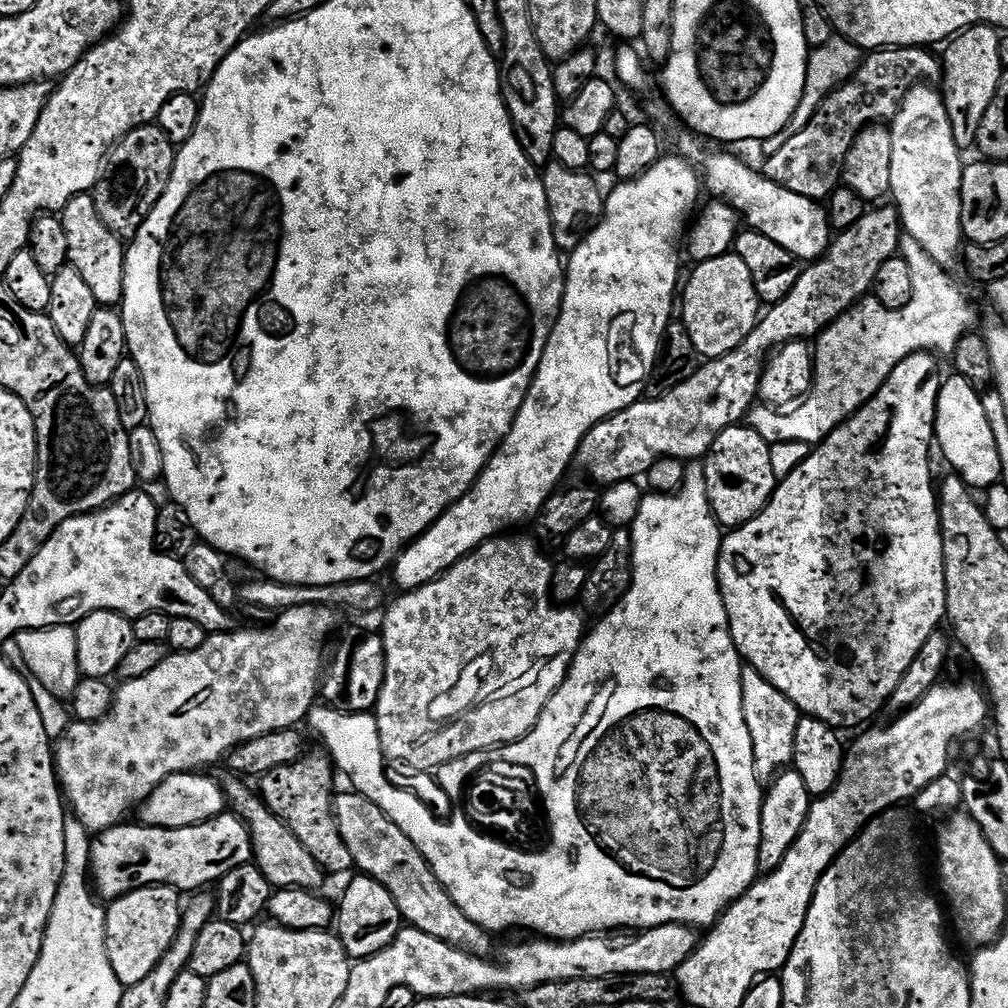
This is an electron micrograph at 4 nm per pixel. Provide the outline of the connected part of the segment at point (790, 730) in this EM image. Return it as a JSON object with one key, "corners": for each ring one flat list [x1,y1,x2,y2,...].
{"corners":[[751,666,742,674,742,710,746,714,746,726,750,730,750,742,754,746,754,770,762,782,771,782,792,764,794,758,794,734,798,734,800,709,782,694,758,670]]}

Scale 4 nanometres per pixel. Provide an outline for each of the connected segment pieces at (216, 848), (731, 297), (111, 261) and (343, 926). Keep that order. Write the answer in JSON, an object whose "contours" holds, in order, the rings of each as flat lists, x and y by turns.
{"contours":[[[235,814,217,816,215,820,185,828,155,828,139,822,121,822,93,839,90,850,90,880,94,885,95,895,104,902,114,901,139,888,151,888,154,884,175,888,181,894,196,894,207,889,204,888,207,884,215,885,223,876,230,874,230,870,249,863,253,856,252,835,243,820]],[[735,254,710,258,710,262,696,264,693,269,688,285,686,280,682,288,682,323,700,357,705,361,717,360,733,352,755,330,760,323,762,305,746,262]],[[95,195,70,198,62,213,68,247,68,264,88,283,97,305,116,308,124,302,126,282,126,244,104,225,98,214]],[[363,874,353,875,352,878,340,896,340,904,338,900,334,912,334,932,339,936,348,957,357,961,386,950,386,946,390,946,400,933,402,921,398,902,390,898,390,890,386,890,382,882]]]}

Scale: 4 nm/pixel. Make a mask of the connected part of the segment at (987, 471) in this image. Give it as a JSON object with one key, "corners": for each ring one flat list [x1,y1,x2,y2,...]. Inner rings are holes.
{"corners":[[952,374,940,386,936,407,935,443,944,451,953,473,961,476,973,490,987,490,1000,479,1000,463,992,443,992,431,988,428,983,403,978,402,977,389,966,378]]}

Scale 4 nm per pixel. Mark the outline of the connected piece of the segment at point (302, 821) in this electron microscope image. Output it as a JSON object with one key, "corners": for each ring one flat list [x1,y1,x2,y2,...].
{"corners":[[309,751,294,762,278,766,265,776,259,777,258,791,264,805,288,826,294,838,298,838,298,842,302,842,306,850,310,850,314,862,318,862,325,874,348,871,351,873,354,865,350,858,350,849,347,848,346,842,342,842,342,834,336,821,334,791,332,792,334,765,327,751,319,751]]}

